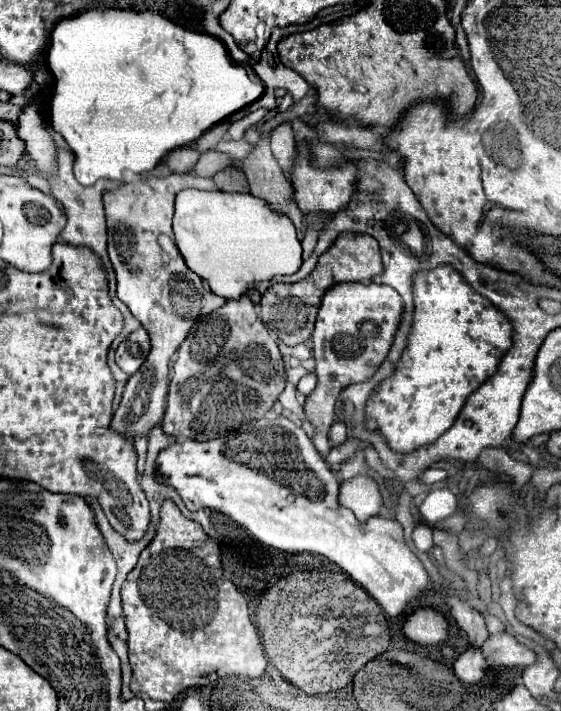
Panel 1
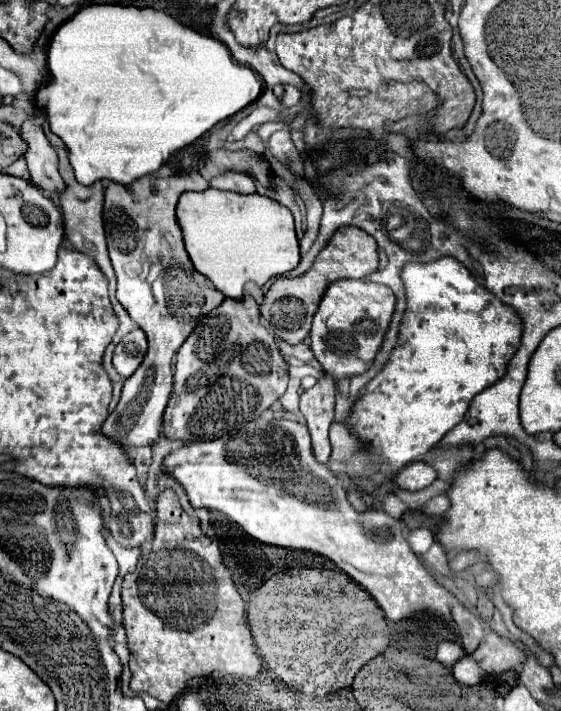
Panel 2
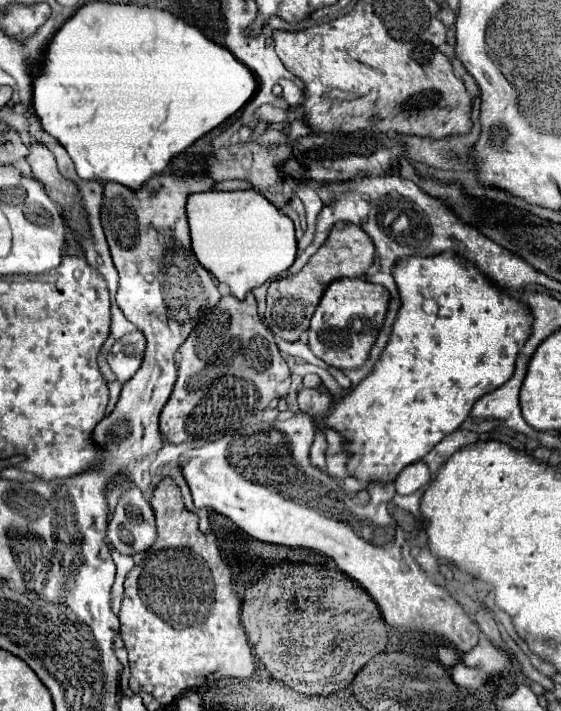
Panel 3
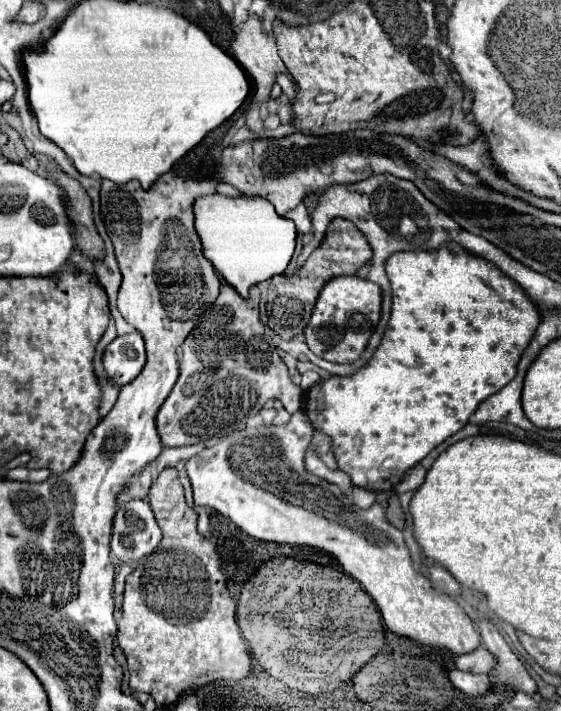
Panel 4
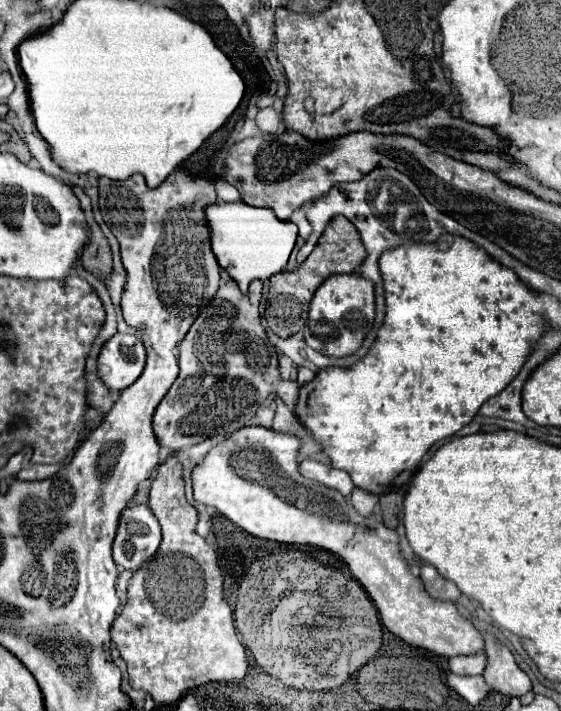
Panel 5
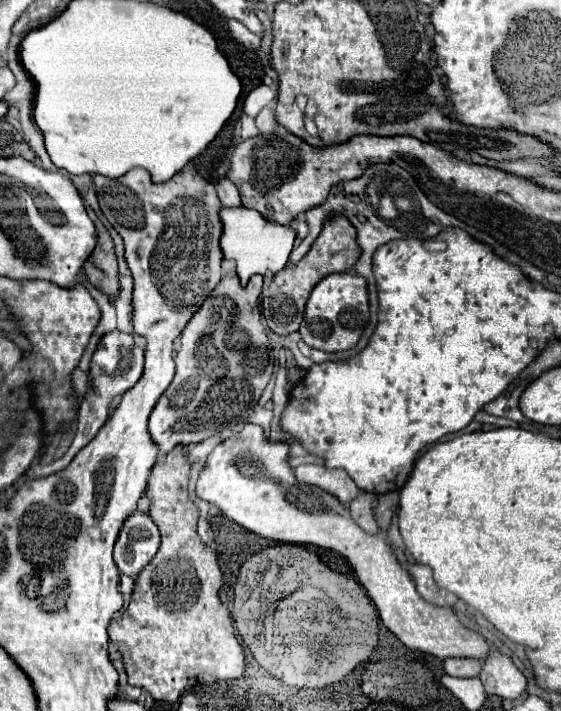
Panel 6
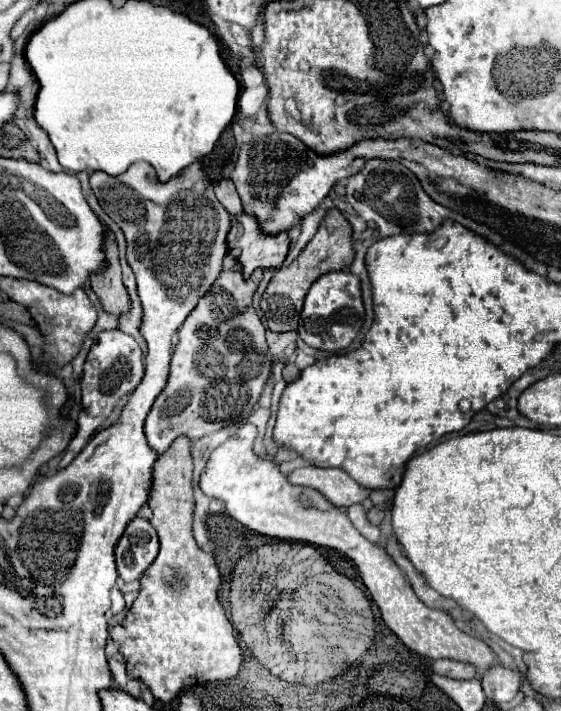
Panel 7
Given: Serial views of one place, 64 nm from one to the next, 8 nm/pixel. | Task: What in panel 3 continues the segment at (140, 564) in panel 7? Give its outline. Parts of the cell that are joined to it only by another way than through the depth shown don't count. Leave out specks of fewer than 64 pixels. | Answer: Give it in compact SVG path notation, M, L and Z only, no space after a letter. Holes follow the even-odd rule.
M128 478L116 482L126 488L126 494L120 498L114 514L108 524L110 544L126 556L148 552L148 548L156 542L156 524L150 502L142 496L142 492L128 484Z

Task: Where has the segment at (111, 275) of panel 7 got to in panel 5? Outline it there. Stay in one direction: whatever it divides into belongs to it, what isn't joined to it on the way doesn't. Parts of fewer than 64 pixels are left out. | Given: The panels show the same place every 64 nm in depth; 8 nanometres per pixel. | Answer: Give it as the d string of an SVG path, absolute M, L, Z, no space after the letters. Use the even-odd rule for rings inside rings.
M74 188L78 200L80 200L80 206L82 210L86 212L86 220L92 228L90 232L90 242L88 246L84 248L80 260L82 260L82 266L86 268L86 272L94 274L100 282L106 282L106 278L112 274L112 252L110 252L110 244L106 240L106 236L102 234L100 226L96 224L94 216L92 216L92 208L90 208L90 198L80 190L80 188Z

